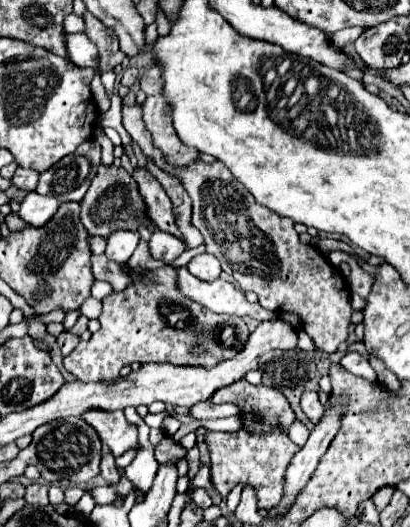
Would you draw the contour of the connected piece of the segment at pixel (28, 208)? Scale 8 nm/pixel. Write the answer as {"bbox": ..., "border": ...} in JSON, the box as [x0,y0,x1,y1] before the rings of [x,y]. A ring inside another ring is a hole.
{"bbox":[19,192,61,226],"border":[[[29,192],[25,200],[21,202],[19,216],[29,224],[29,226],[45,226],[57,212],[61,202],[57,198],[41,196],[37,192]]]}

